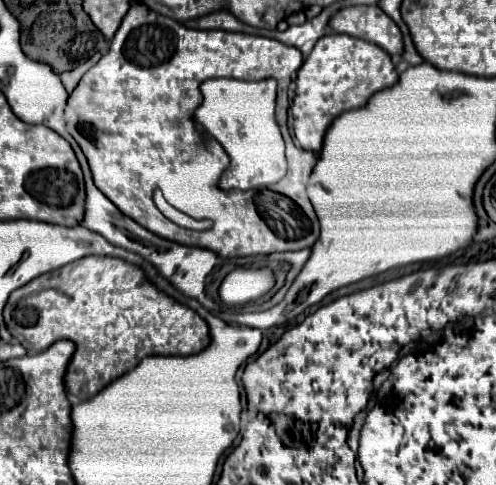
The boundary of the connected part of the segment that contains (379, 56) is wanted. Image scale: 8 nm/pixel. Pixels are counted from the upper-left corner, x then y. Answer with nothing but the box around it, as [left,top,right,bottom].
[291,33,399,151]

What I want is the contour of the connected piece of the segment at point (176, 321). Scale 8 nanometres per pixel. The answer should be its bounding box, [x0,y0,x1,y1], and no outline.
[3,255,211,399]

